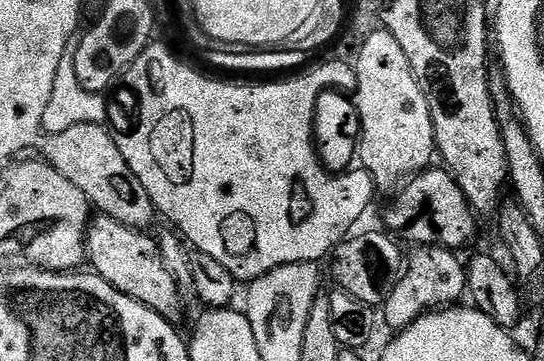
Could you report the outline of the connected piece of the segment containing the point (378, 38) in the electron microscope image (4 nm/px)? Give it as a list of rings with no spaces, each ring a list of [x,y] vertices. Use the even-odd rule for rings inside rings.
[[[385,31],[368,35],[368,43],[360,47],[353,65],[354,73],[358,76],[358,90],[352,93],[352,100],[359,111],[359,121],[362,124],[357,160],[360,163],[362,161],[361,168],[369,173],[371,182],[379,190],[390,188],[393,190],[395,186],[413,177],[415,173],[431,168],[433,161],[430,160],[436,157],[434,124],[432,115],[428,111],[428,99],[408,63],[408,55],[404,55],[404,47],[396,43],[396,35]]]

